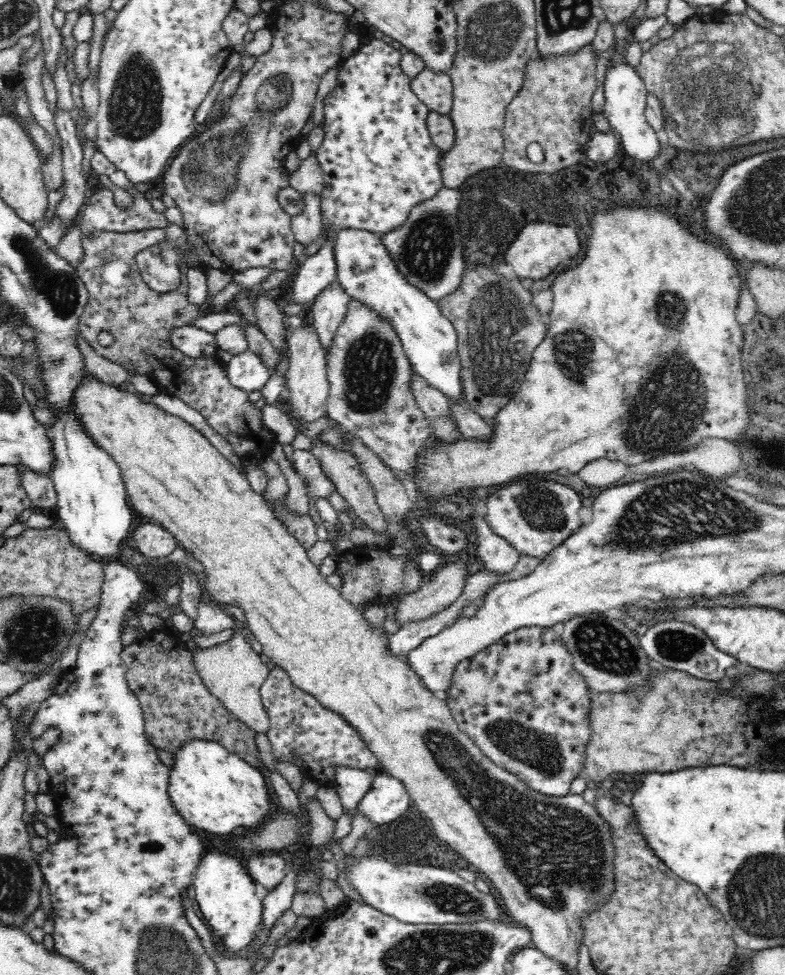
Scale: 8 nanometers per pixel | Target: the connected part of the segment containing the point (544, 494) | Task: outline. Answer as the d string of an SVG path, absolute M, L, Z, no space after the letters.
M532 477L514 479L507 485L502 485L502 488L498 488L494 494L490 494L486 506L482 505L483 509L486 508L483 510L483 515L492 532L507 540L521 555L534 556L542 560L580 528L582 519L580 519L578 510L583 506L580 494L564 484L558 484L552 480L530 482L526 478Z

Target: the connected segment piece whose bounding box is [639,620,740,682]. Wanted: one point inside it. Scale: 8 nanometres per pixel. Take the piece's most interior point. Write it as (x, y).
(678, 646)

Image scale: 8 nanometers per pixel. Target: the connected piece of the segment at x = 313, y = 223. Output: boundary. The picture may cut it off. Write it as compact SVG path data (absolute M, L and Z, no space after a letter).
M302 192L305 203L300 214L291 216L290 224L295 240L303 246L314 243L320 236L322 228L321 198L313 192Z

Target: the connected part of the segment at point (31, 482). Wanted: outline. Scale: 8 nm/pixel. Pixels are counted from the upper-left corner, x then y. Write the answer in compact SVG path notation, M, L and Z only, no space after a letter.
M28 469L22 474L20 479L32 506L43 509L56 506L58 497L54 488L54 481L50 475L46 476Z

